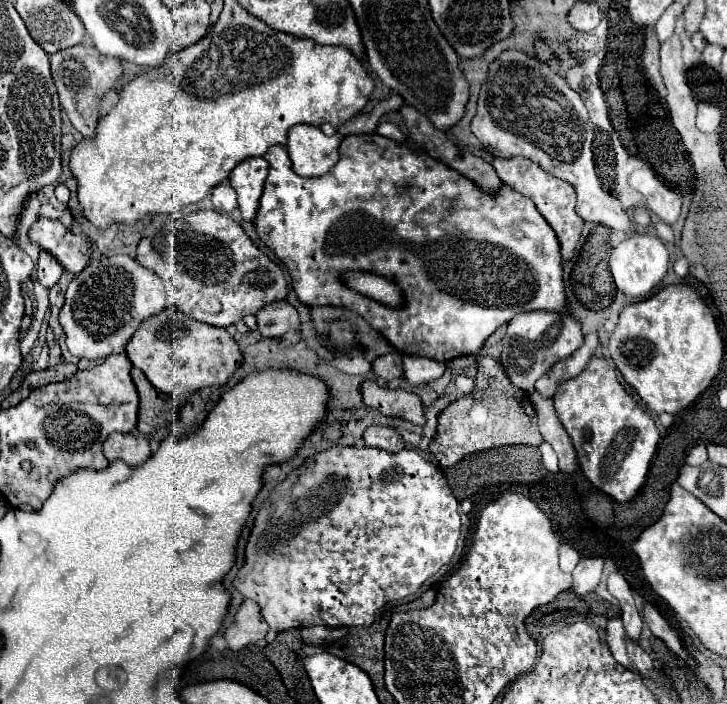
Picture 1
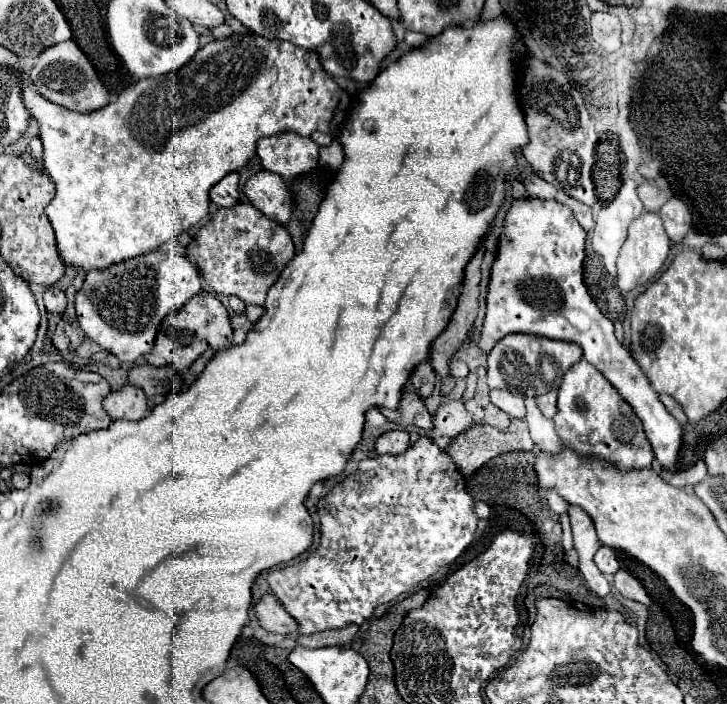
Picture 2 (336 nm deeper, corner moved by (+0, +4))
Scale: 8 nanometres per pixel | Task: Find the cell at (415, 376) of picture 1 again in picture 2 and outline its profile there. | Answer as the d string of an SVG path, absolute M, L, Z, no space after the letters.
M452 359L450 361L450 373L454 379L464 379L468 375L468 365L462 359Z

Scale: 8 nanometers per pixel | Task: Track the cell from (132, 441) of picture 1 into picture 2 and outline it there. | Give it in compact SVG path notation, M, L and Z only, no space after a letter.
M126 383L118 391L110 391L104 399L104 411L110 415L112 421L116 419L130 419L138 421L146 415L146 395L140 387Z

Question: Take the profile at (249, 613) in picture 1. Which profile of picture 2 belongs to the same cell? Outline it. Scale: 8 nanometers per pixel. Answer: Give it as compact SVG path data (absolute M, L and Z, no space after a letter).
M264 595L256 603L254 613L256 613L260 625L266 631L282 633L282 635L292 635L292 633L298 631L296 621L292 619L292 615L288 615L288 611L284 609L284 605L280 605L280 601L274 595Z

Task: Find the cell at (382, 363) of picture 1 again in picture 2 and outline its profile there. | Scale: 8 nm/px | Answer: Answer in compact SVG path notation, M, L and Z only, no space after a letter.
M422 363L422 365L418 365L416 371L412 373L412 379L410 379L410 381L412 381L412 385L416 387L418 395L420 395L422 399L426 399L426 397L434 391L436 373L434 373L434 369L432 369L430 363Z

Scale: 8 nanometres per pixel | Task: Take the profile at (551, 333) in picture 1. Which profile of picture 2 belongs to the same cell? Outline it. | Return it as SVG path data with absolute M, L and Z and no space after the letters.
M508 335L488 357L488 385L492 389L508 389L524 397L538 397L558 389L564 373L582 359L580 345L568 341L554 341L536 335Z

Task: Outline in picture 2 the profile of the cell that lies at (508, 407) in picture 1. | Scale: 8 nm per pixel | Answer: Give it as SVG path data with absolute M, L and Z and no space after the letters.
M512 421L506 431L500 431L500 429L490 427L490 425L474 425L468 431L454 437L452 443L446 447L446 453L450 453L450 457L454 459L454 463L460 469L460 473L464 477L470 477L496 455L502 455L508 451L532 451L532 447L534 447L534 441L530 439L526 421Z

